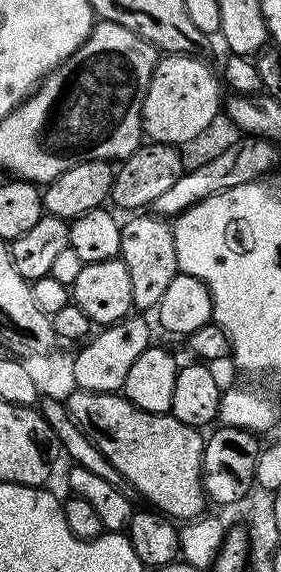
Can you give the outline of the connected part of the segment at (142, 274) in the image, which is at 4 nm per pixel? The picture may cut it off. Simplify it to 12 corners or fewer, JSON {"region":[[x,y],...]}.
{"region":[[123,220],[118,257],[135,310],[157,310],[180,272],[171,222]]}

